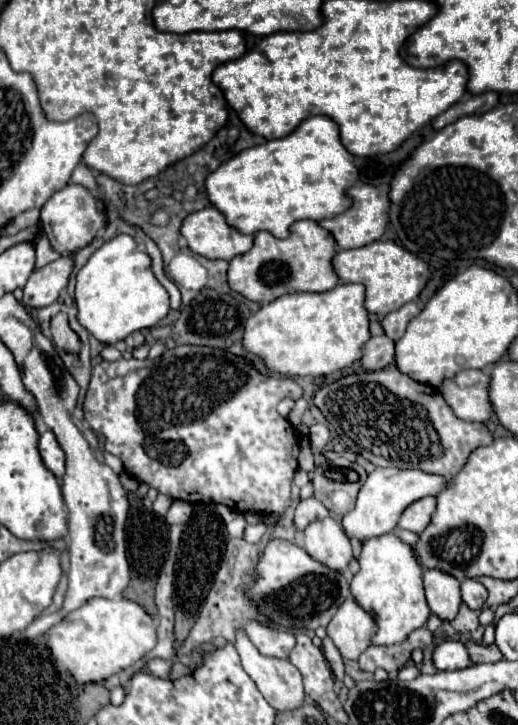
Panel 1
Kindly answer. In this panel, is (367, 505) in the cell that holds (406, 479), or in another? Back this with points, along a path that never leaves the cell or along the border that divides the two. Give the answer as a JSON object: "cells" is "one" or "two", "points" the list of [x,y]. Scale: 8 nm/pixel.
{"cells":"one","points":[[376,496]]}

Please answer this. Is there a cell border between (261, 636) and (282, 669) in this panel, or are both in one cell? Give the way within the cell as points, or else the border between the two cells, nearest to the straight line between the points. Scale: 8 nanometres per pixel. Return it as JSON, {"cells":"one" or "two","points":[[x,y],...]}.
{"cells":"two","points":[[244,627],[250,640],[262,654],[288,659]]}

